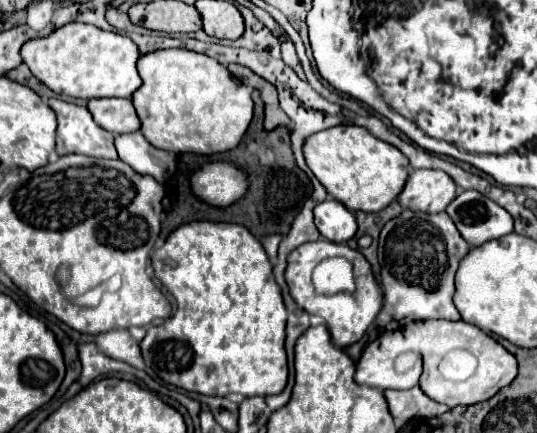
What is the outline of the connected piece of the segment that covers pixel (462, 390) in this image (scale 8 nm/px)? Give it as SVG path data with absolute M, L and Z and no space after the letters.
M463 320L411 322L411 326L403 328L403 332L411 342L419 344L419 352L423 356L423 374L419 380L421 390L429 398L449 408L455 408L459 404L469 406L475 402L485 402L501 388L509 386L517 376L515 356L481 328L471 326Z

